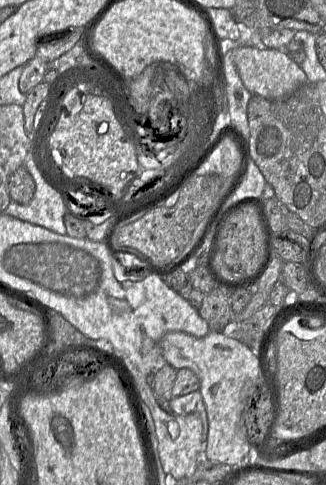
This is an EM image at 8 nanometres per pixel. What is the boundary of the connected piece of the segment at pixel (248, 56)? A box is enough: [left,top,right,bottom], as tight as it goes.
[229,46,308,100]

